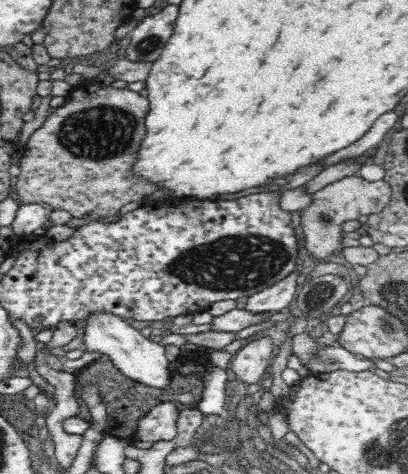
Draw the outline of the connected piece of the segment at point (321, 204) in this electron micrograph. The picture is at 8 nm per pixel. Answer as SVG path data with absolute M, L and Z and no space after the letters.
M358 174L341 178L335 183L320 188L311 194L312 203L301 210L300 227L306 241L305 248L316 259L326 259L332 253L344 248L342 237L342 223L350 219L358 219L362 215L378 213L388 205L392 195L392 188L386 181L365 181Z

